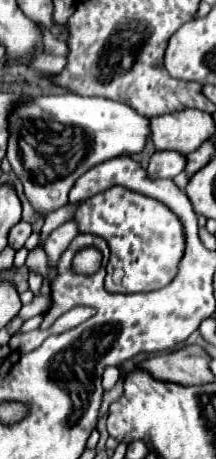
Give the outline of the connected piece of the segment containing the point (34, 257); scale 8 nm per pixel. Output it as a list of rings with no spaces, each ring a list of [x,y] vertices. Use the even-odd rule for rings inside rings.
[[[33,248],[31,252],[29,252],[29,256],[27,256],[27,266],[29,266],[29,270],[35,270],[35,272],[39,272],[43,278],[55,278],[57,274],[55,274],[55,270],[51,270],[49,268],[49,264],[47,264],[47,256],[45,256],[45,252],[43,252],[43,248]]]

